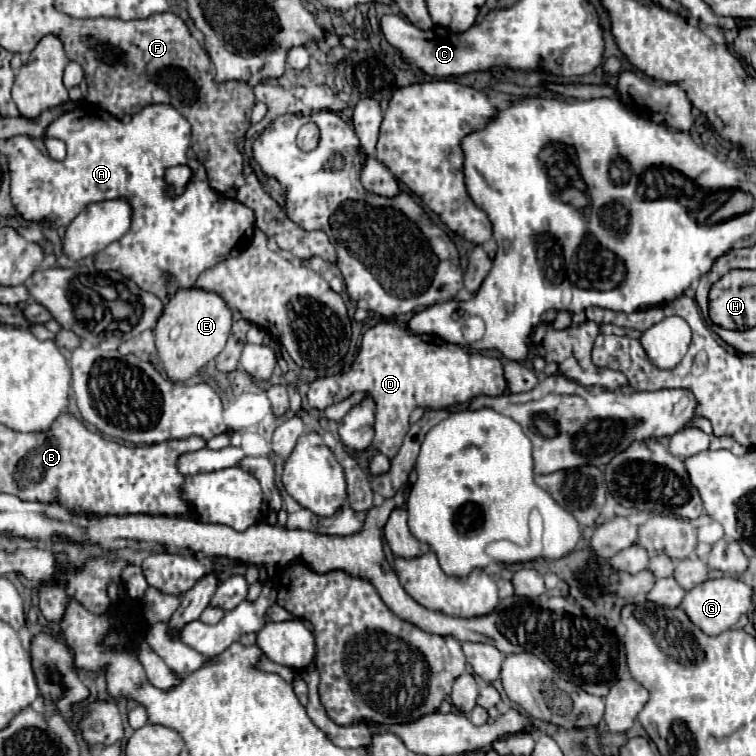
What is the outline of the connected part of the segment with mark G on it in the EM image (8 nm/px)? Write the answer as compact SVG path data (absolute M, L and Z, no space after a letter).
M733 577L705 581L687 591L687 595L681 601L681 609L687 613L691 623L697 625L707 635L719 635L731 629L737 623L737 619L749 611L749 607L751 607L751 587Z

